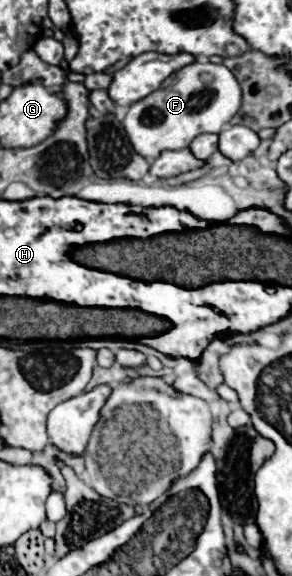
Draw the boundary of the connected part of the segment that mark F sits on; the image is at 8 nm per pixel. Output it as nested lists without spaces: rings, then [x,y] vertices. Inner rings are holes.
[[[199,62],[183,66],[179,72],[173,72],[153,94],[145,96],[143,100],[129,106],[127,116],[123,118],[125,132],[135,148],[143,158],[157,158],[161,150],[183,150],[191,144],[191,140],[199,134],[219,134],[229,120],[237,114],[241,108],[241,86],[235,80],[235,76],[223,66],[223,64],[211,64],[211,62]],[[201,74],[211,74],[213,82],[207,86],[201,82]]]

